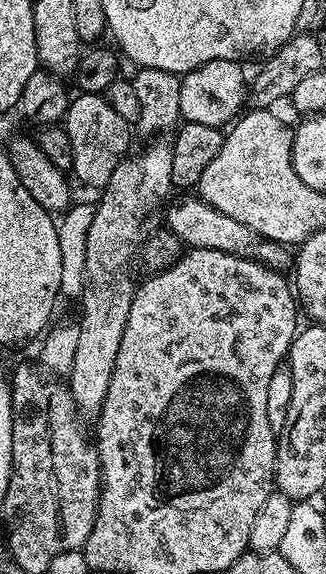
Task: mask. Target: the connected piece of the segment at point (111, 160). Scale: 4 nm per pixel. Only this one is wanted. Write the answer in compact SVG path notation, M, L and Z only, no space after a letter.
M79 94L79 99L69 104L64 116L64 128L71 139L72 157L74 165L72 168L73 174L78 174L84 182L90 187L103 189L108 185L112 171L120 165L122 159L125 159L130 147L130 131L131 124L124 121L124 117L120 117L120 113L116 113L116 109L112 109L112 105L106 103L105 98L101 94Z

